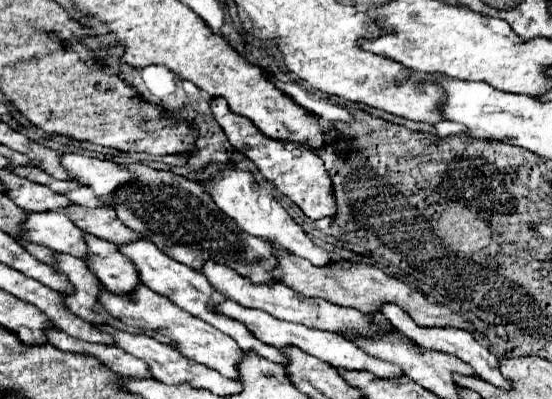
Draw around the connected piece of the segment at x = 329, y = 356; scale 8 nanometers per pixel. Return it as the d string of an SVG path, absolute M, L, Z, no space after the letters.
M223 301L219 303L219 307L211 307L213 311L219 311L221 315L227 315L231 319L239 319L259 341L267 343L267 345L273 345L273 347L287 347L287 345L295 345L299 349L303 349L305 353L317 357L317 359L323 359L325 363L333 365L333 367L343 367L343 369L353 369L353 371L371 371L373 375L377 377L399 377L403 375L403 371L397 367L397 365L391 365L387 361L381 361L381 359L375 359L367 353L363 353L359 347L355 347L351 341L347 341L345 337L341 335L335 335L335 333L327 333L327 331L319 331L319 329L309 329L305 325L299 325L299 323L289 323L289 321L279 321L275 319L273 315L267 315L265 311L255 311L255 309L247 309L247 307L241 307L239 303L233 303L233 301Z

